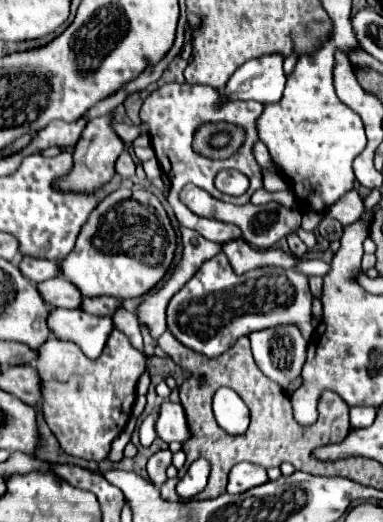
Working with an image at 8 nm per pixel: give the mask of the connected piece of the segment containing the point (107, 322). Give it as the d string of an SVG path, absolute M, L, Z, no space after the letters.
M54 308L48 316L48 326L52 326L52 334L60 340L70 340L82 348L82 352L96 360L106 346L114 322L112 318L92 316L84 310L60 310Z

